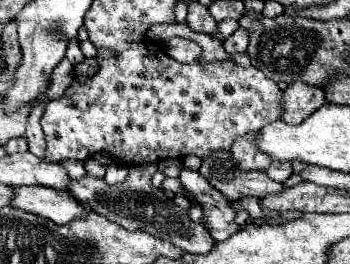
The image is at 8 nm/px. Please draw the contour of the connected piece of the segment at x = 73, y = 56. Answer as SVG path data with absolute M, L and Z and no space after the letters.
M73 38L71 44L67 46L65 58L67 58L71 64L77 64L77 62L83 62L83 60L85 60L85 56L83 56L83 52L81 52L81 48L79 48L79 40L77 40L77 38Z

